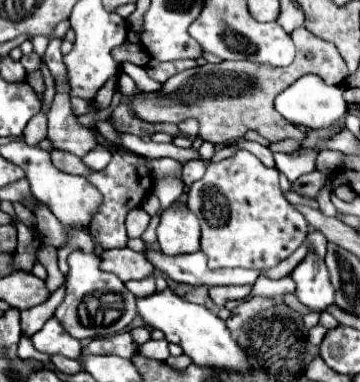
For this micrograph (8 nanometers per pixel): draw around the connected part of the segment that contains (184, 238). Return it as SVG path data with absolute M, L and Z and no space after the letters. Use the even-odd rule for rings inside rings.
M172 204L160 216L158 244L168 256L192 254L200 250L200 226L194 214L184 210L184 204Z

